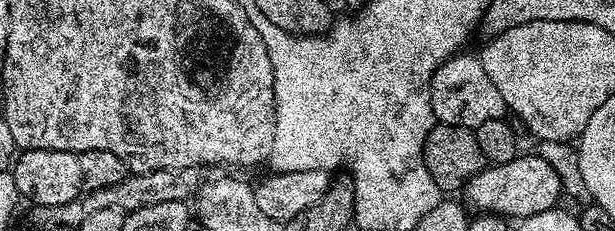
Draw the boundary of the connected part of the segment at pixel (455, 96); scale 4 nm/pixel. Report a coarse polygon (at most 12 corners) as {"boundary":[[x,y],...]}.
{"boundary":[[453,54],[428,83],[437,121],[503,120],[483,59]]}

